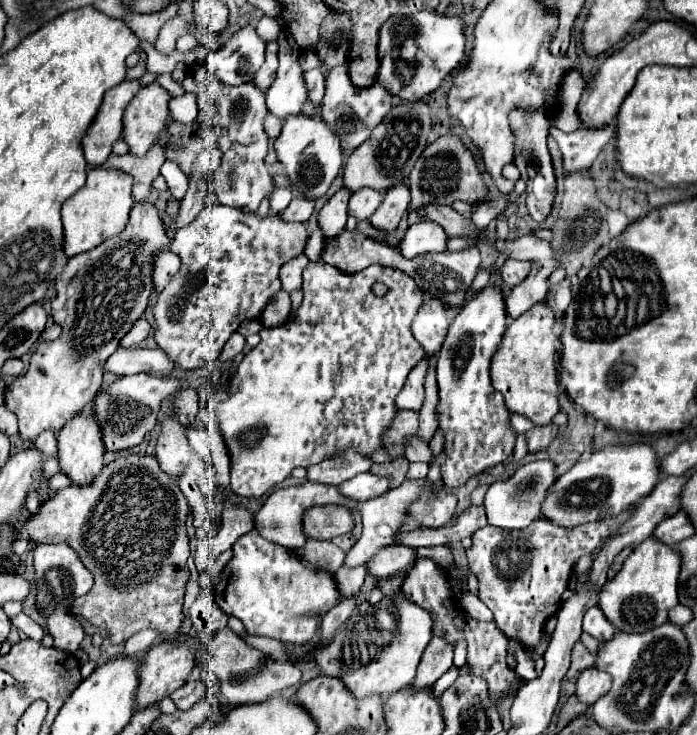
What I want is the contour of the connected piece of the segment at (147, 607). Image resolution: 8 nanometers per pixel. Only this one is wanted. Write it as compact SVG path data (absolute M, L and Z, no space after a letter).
M130 454L130 456L122 456L122 458L116 458L114 462L110 462L108 466L102 468L102 472L94 478L94 482L90 486L68 486L64 490L60 490L54 498L50 498L44 506L40 506L38 514L32 516L26 524L22 524L18 530L16 530L16 538L26 538L26 540L34 540L38 544L68 544L82 560L82 564L92 572L94 576L94 586L88 594L76 598L72 602L72 612L76 616L84 616L86 620L90 620L92 624L96 626L104 626L108 632L110 632L110 640L112 644L122 644L126 642L130 636L134 636L138 630L144 630L144 628L154 628L162 634L166 634L166 640L174 640L178 636L178 628L182 624L182 600L184 600L184 592L186 592L186 582L188 582L188 568L186 568L186 560L190 556L190 548L188 548L188 534L186 534L186 518L190 514L190 506L188 506L188 500L186 496L182 494L182 490L178 488L178 480L166 472L160 470L158 462L154 456L138 456L138 454Z

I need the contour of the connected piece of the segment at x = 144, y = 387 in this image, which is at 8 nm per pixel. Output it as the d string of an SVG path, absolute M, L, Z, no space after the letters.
M154 374L126 376L110 384L106 392L100 390L98 396L94 398L92 408L102 426L106 450L122 450L122 448L132 448L140 444L142 438L156 426L160 402L174 398L178 390L182 390L182 380L174 376L154 376Z

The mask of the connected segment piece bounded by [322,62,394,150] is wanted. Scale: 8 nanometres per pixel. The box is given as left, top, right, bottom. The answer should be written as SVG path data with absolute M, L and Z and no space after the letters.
M348 62L340 64L338 68L332 68L326 76L326 96L322 100L322 118L328 122L328 126L334 130L334 134L340 136L344 150L358 148L364 140L370 138L370 132L384 120L384 116L392 108L394 96L382 88L382 84L372 84L370 88L354 88L350 74L348 74Z

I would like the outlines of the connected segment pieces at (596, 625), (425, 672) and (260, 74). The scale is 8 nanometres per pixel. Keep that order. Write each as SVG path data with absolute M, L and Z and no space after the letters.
M590 608L584 616L584 624L582 624L582 630L592 634L594 638L598 640L612 640L614 634L616 634L616 628L614 624L610 624L604 616L604 612L600 608Z
M434 636L422 654L414 686L416 688L432 686L452 666L452 656L454 656L454 646L444 638Z
M270 40L266 46L266 62L256 72L254 84L260 88L270 88L270 84L274 82L276 70L278 70L278 40Z

